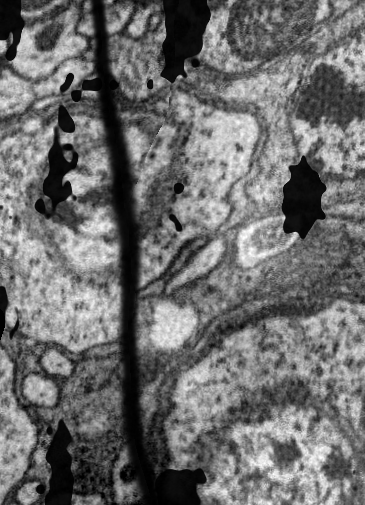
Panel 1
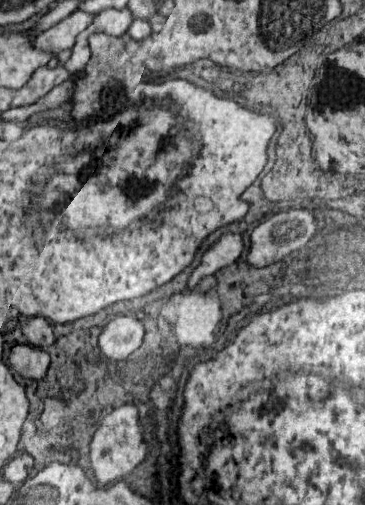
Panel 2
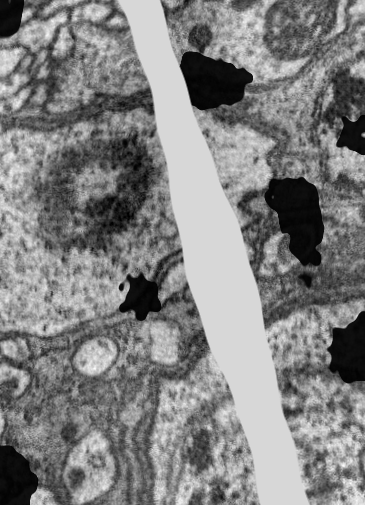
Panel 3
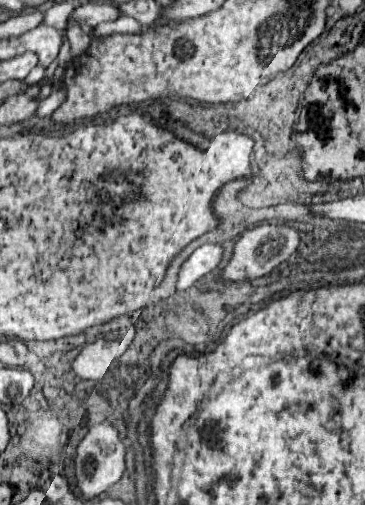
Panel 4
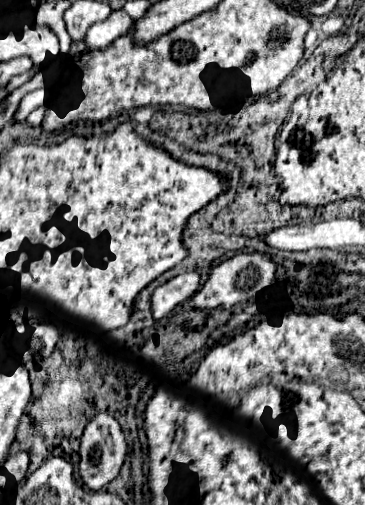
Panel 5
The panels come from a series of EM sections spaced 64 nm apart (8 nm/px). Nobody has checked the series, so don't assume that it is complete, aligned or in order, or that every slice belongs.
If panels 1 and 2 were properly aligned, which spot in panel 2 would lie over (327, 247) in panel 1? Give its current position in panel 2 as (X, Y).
(348, 242)

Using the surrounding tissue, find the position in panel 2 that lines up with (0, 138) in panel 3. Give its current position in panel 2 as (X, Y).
(16, 146)

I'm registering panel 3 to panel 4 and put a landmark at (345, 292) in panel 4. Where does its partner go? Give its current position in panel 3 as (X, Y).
(350, 299)

